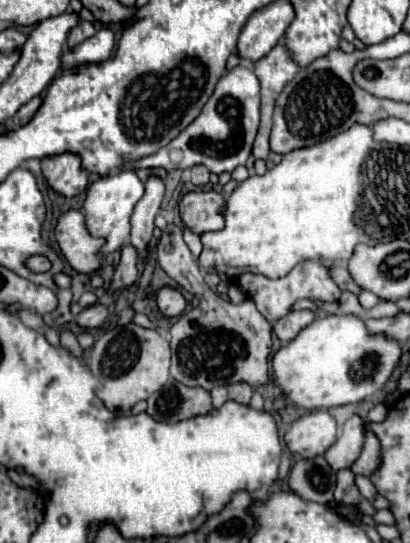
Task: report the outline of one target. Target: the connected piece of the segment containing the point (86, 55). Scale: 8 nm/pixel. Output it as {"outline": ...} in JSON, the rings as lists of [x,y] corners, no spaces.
{"outline":[[[100,29],[94,37],[80,43],[72,51],[66,51],[62,61],[64,67],[72,67],[78,63],[100,63],[112,55],[114,49],[114,33],[110,29]]]}

